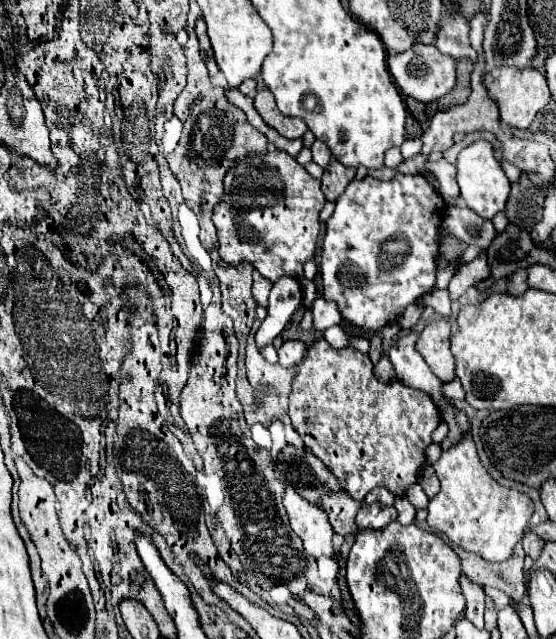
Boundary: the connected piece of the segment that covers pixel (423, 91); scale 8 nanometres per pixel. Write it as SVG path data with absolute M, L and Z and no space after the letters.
M416 42L406 52L392 52L388 56L388 70L390 70L396 86L406 96L412 96L422 104L438 100L440 96L448 94L456 84L456 60L452 60L452 56L446 56L440 50L436 50L434 44Z

